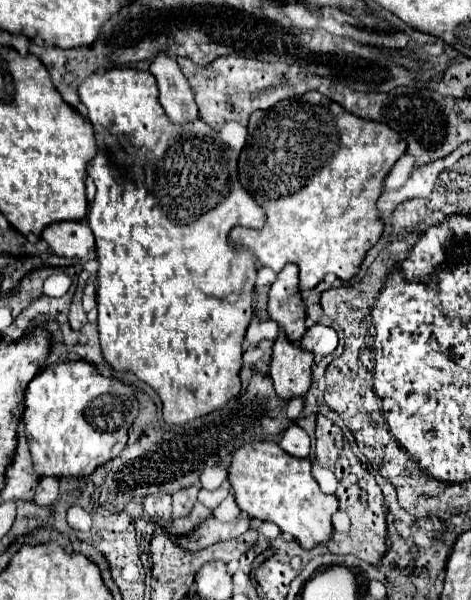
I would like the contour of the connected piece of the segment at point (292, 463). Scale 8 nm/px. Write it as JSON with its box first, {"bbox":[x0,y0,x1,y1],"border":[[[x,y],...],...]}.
{"bbox":[229,441,337,549],"border":[[[253,441],[233,453],[229,481],[235,501],[249,517],[271,521],[283,533],[293,535],[303,549],[313,549],[327,543],[333,535],[331,517],[337,511],[337,497],[319,489],[311,475],[311,461],[287,455],[277,443]]]}

